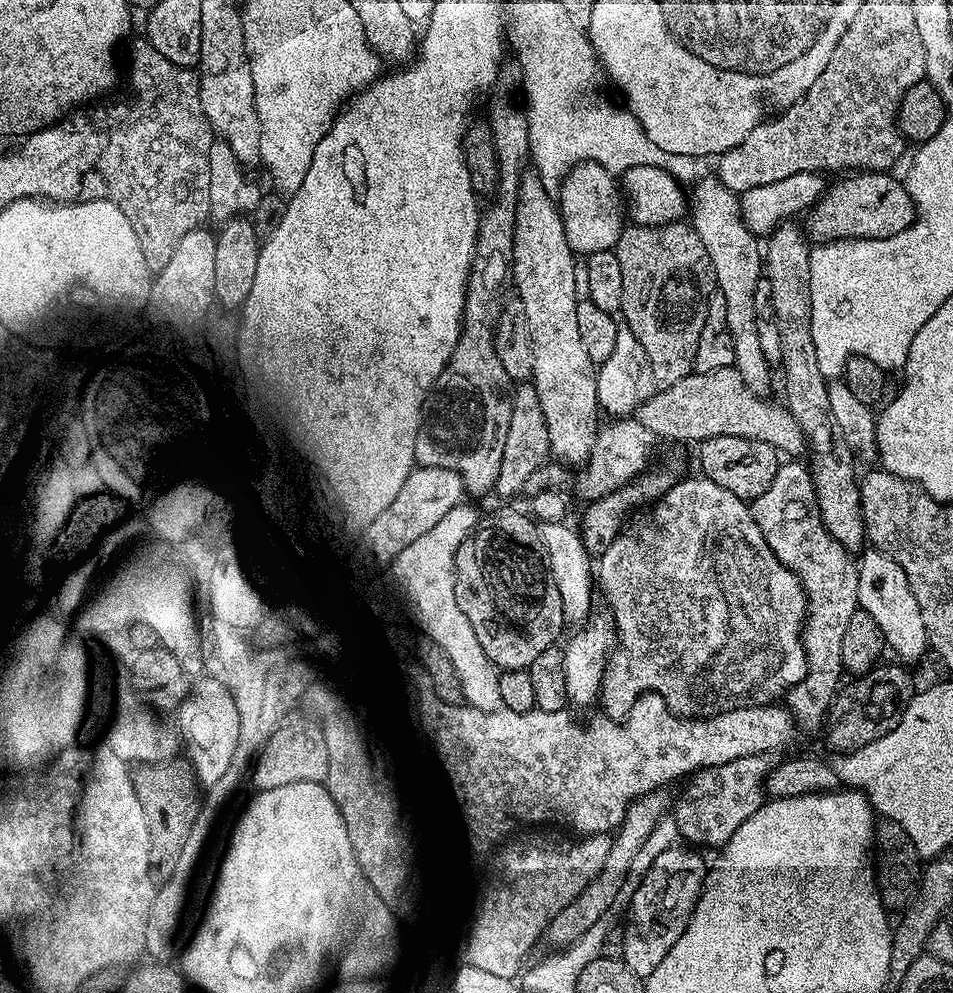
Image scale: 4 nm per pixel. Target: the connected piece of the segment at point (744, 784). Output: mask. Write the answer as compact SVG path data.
M767 755L747 756L738 758L734 762L726 762L717 768L702 768L687 781L688 789L684 792L684 797L680 801L675 801L674 819L681 837L689 845L700 846L696 844L709 844L713 850L719 849L734 838L734 832L746 822L748 818L754 815L762 805L766 803L766 781L770 776L770 767L768 768L769 757Z

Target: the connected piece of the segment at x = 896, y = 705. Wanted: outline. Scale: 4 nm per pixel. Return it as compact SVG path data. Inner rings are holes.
M881 663L871 668L865 676L849 679L837 691L832 707L828 709L827 723L832 723L828 732L828 744L840 754L847 754L882 738L882 734L890 734L904 713L904 707L910 703L914 695L912 676L905 665Z

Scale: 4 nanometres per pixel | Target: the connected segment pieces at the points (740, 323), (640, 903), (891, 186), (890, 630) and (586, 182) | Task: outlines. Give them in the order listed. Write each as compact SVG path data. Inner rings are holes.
M715 175L706 176L695 181L696 210L690 217L690 223L698 238L702 238L706 254L710 254L717 289L726 298L726 323L730 325L730 338L734 338L734 366L749 386L764 390L772 380L774 368L762 354L758 339L758 310L754 302L754 290L758 290L764 267L762 244L744 220L740 196L729 190Z
M673 846L661 854L643 875L640 889L636 892L636 905L632 908L632 925L628 937L623 937L622 959L634 970L634 974L648 977L670 954L670 950L682 938L688 920L707 881L709 865L691 847Z
M862 170L849 180L840 180L829 187L813 208L807 213L806 232L813 241L827 242L829 240L881 240L894 234L902 234L916 221L916 207L910 198L907 187L900 184L884 170Z
M868 550L859 557L858 605L874 618L874 622L878 622L878 626L882 626L885 645L891 651L893 648L901 656L897 656L901 661L916 660L924 651L929 651L926 622L922 622L922 610L918 610L918 598L914 598L906 570L902 570L902 566L886 553Z
M582 160L572 165L558 191L560 213L572 251L591 254L607 248L615 249L618 238L626 227L626 201L617 177L597 160Z

